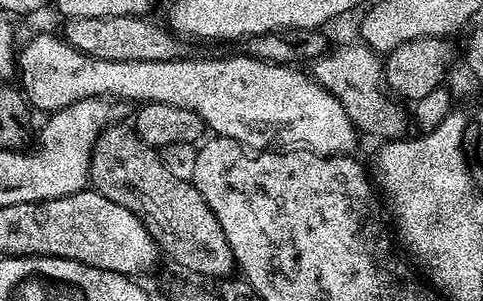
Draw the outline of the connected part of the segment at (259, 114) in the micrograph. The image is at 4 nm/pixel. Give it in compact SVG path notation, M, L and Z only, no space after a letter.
M39 34L23 51L21 49L18 51L17 78L19 74L20 80L23 81L21 90L25 95L26 101L34 109L36 106L39 110L47 110L46 112L54 112L74 102L85 102L88 100L126 100L128 103L130 103L129 101L135 102L134 104L150 104L153 102L157 104L173 104L177 108L185 108L194 114L196 119L212 135L221 138L231 138L234 142L242 142L248 148L302 148L312 150L315 154L329 154L332 156L347 156L354 151L351 149L355 146L357 131L355 125L349 120L345 108L341 108L339 101L324 86L320 86L314 78L308 76L304 71L303 75L299 70L291 70L295 68L292 68L290 65L265 62L257 58L252 58L243 52L240 52L236 58L189 58L184 56L182 58L174 58L173 60L165 60L164 62L110 62L109 60L101 60L100 58L94 59L87 54L83 54L80 50L74 50L62 37L56 36L54 38L51 34Z

